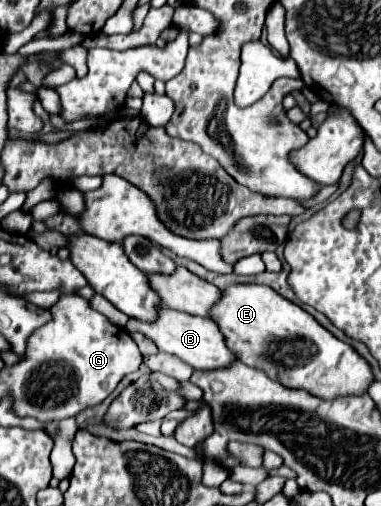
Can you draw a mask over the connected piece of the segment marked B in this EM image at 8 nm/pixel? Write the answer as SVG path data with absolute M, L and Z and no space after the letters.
M160 305L160 315L158 315L156 321L144 323L144 321L138 321L138 319L130 317L126 329L144 333L148 339L152 339L156 343L156 347L160 351L176 355L180 361L192 365L194 369L202 369L202 371L220 369L220 367L226 367L228 363L236 361L232 351L226 347L218 325L214 321L208 321L206 317L196 317L196 315L182 313L182 311L172 311L164 305Z

